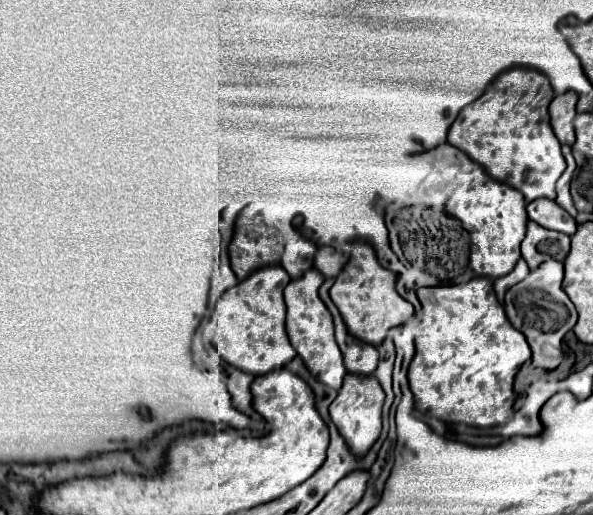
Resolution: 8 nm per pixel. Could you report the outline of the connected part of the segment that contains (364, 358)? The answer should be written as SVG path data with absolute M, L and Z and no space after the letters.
M326 279L320 287L320 299L326 303L326 307L330 309L332 317L334 317L334 331L336 331L336 343L344 355L344 365L350 373L358 373L358 375L370 375L376 365L378 365L378 351L376 347L360 341L358 337L350 335L346 329L346 323L342 321L336 305L332 303L328 289L332 287L334 279Z

